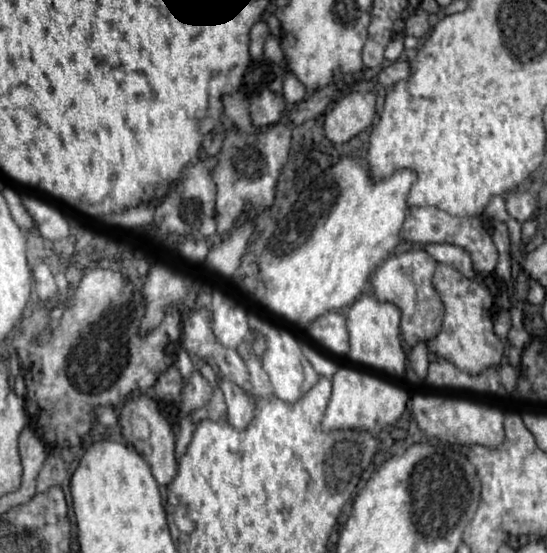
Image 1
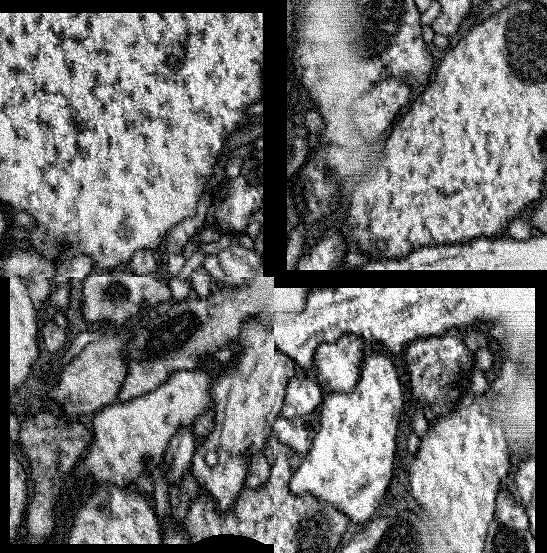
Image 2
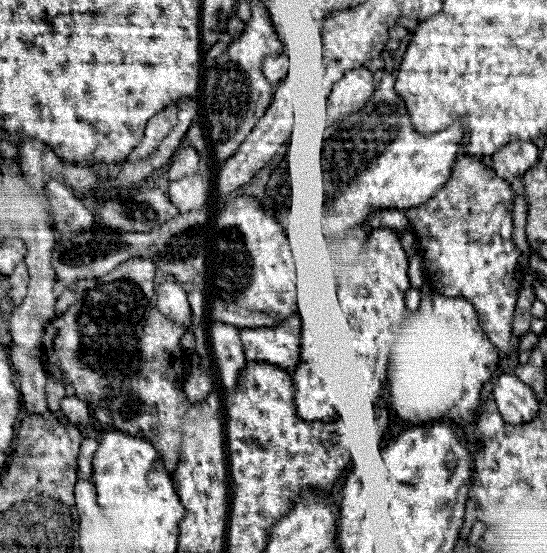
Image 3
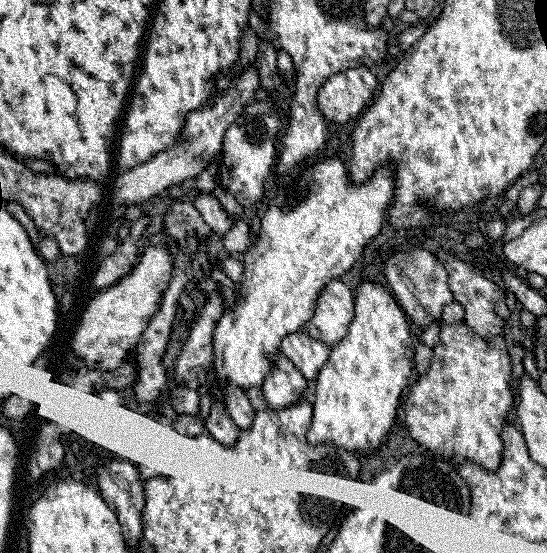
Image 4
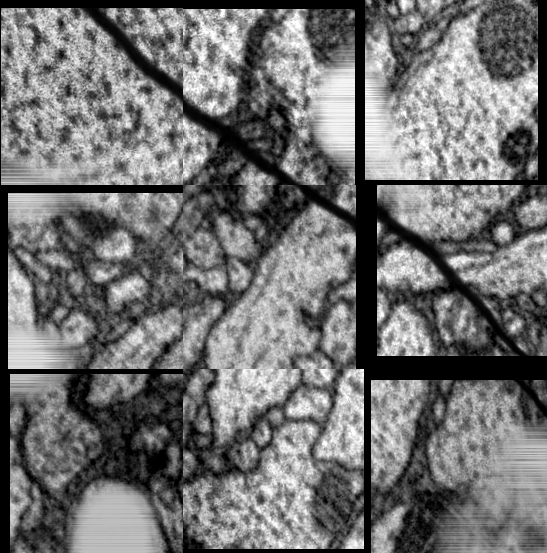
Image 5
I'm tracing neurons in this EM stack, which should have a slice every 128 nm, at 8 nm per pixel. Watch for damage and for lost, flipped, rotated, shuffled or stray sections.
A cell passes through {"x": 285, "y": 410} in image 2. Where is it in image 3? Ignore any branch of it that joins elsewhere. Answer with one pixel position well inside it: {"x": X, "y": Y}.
{"x": 279, "y": 346}

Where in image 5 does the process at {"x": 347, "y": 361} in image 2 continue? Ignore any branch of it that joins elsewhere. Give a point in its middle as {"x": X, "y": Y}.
{"x": 344, "y": 328}

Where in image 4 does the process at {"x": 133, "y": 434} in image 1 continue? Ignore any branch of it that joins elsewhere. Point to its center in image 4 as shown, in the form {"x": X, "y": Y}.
{"x": 121, "y": 485}

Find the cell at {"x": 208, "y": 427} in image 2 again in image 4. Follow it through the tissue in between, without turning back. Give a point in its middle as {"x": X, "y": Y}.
{"x": 185, "y": 402}

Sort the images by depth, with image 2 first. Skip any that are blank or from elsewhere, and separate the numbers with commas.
2, 5, 4, 1, 3

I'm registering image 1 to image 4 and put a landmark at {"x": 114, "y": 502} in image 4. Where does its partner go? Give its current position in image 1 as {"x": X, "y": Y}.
{"x": 151, "y": 472}

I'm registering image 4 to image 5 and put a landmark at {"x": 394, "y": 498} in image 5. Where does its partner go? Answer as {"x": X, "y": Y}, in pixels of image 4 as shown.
{"x": 381, "y": 480}

